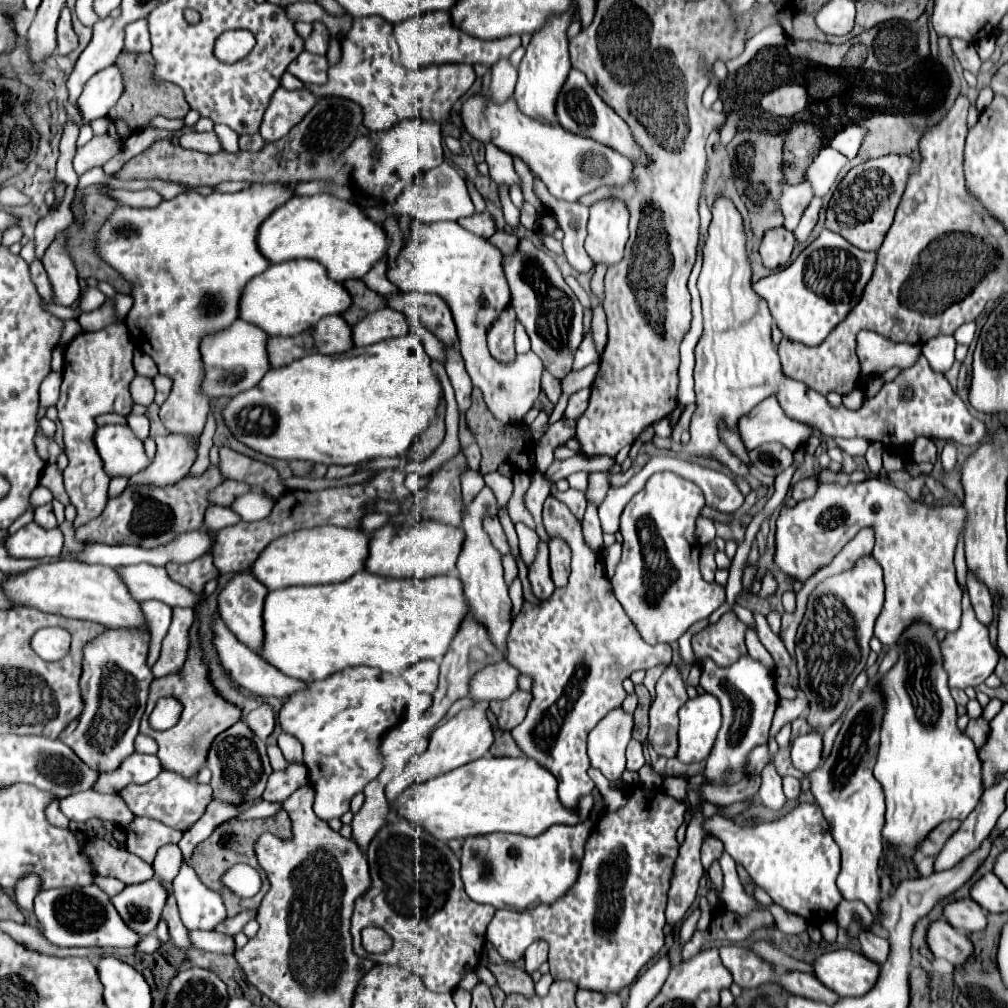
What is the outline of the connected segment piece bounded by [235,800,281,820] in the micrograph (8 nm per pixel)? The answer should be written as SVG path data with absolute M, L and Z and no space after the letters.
M259 802L247 810L243 810L241 814L237 814L237 820L251 820L251 818L269 818L275 816L281 810L281 804L273 804L273 802Z

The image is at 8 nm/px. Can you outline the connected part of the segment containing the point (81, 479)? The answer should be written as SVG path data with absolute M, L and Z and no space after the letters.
M109 324L97 332L81 332L65 346L65 366L63 366L63 384L57 400L59 420L63 424L63 442L69 466L63 472L65 492L69 494L71 504L77 508L75 528L83 526L101 510L107 502L109 476L103 470L103 460L95 448L93 436L97 430L97 414L131 414L133 398L129 384L135 378L133 370L133 340L125 324Z

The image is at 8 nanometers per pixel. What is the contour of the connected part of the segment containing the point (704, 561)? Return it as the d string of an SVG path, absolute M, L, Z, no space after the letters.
M709 546L709 548L705 548L705 550L701 552L701 576L703 576L707 582L713 580L715 570L717 570L715 560L713 560L713 552L715 552L715 546Z

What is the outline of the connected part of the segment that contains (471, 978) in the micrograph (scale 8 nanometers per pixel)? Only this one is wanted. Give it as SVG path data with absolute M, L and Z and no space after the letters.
M471 970L471 972L467 972L463 978L461 978L461 982L457 984L457 988L461 988L461 990L467 990L467 992L471 992L475 986L479 984L479 978L477 978L477 972L475 970Z

